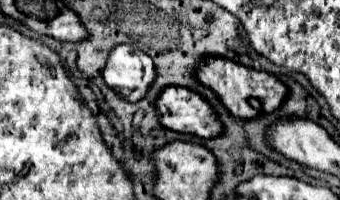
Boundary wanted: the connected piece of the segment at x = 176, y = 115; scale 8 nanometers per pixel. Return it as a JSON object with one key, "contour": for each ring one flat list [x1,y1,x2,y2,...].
{"contour":[[166,88,156,106,160,110,162,124,170,130,194,134,204,140,216,138,224,130,218,112,198,92,188,88]]}

